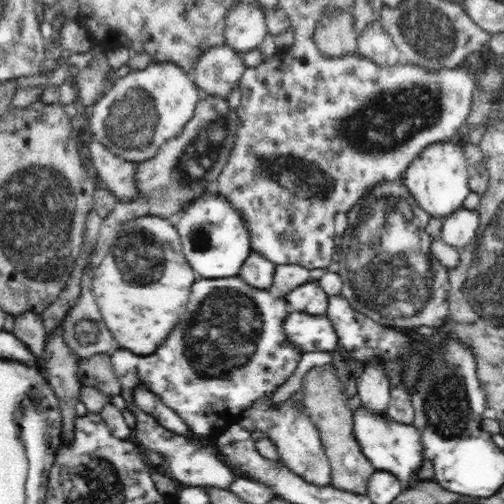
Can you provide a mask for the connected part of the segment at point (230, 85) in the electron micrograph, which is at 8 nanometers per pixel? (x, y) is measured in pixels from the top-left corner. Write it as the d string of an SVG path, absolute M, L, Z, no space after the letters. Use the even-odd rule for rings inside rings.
M224 44L206 50L198 58L191 75L195 86L202 93L203 97L227 99L235 89L240 88L240 80L242 80L243 73L246 72L247 68L243 56Z

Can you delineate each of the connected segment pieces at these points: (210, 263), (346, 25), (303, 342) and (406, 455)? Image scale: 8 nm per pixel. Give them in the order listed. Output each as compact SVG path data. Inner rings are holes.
M215 190L194 199L173 219L173 225L179 232L182 252L190 266L203 279L238 276L244 261L252 254L250 235L242 215L231 206L228 199Z
M326 6L322 16L316 20L313 39L316 47L326 57L355 55L357 53L357 36L353 10Z
M291 310L284 321L284 333L298 347L306 352L329 352L339 346L339 337L335 332L333 322L326 314L306 314Z
M365 406L353 414L353 419L354 436L375 470L393 473L404 484L404 488L418 484L418 473L424 461L421 432L414 425L400 424L390 419L388 414L376 414Z

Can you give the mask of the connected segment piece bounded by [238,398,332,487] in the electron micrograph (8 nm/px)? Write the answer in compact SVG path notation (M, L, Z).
M271 398L256 403L243 414L238 423L250 431L262 430L262 432L267 432L269 438L277 444L282 463L292 472L302 477L306 483L316 487L325 487L331 484L332 469L318 429L310 421L309 415L294 409L294 405L290 403L290 400L282 404L278 410L272 409Z

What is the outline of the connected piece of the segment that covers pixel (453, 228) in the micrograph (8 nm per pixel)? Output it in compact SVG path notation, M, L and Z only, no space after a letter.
M458 209L442 220L440 239L444 243L461 250L476 236L479 226L477 211Z

